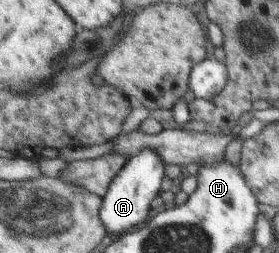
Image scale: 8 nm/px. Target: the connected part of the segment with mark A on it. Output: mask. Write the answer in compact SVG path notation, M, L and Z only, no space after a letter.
M145 148L127 160L123 169L108 187L107 194L102 197L100 220L109 235L123 235L123 232L127 233L135 229L135 226L139 226L141 222L148 219L151 204L161 194L159 189L165 176L164 166L165 162L151 148Z

